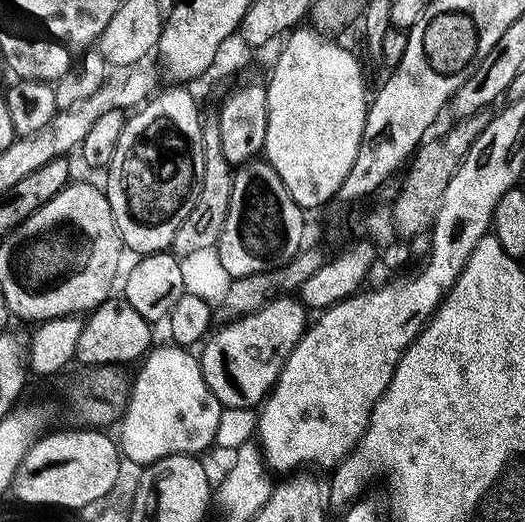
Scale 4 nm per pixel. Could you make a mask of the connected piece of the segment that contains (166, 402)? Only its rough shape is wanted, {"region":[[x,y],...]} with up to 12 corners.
{"region":[[167,342],[133,376],[120,453],[206,453],[224,407]]}

